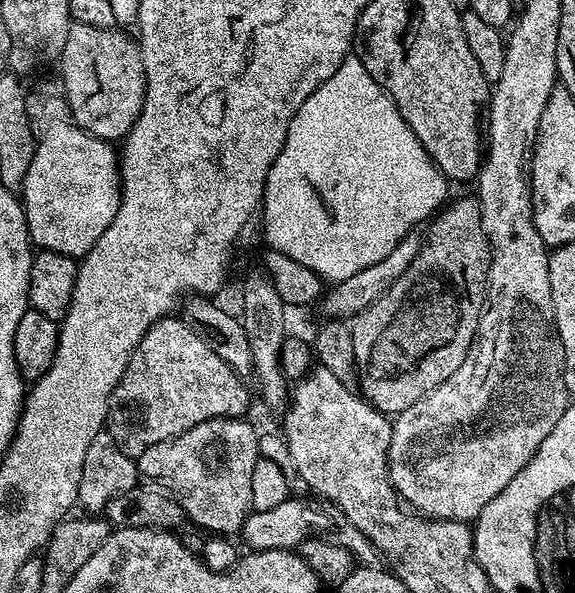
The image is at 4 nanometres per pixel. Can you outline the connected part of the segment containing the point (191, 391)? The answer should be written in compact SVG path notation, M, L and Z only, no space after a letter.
M168 316L159 319L145 332L137 348L129 356L129 364L109 396L105 430L111 434L121 452L138 456L145 448L183 434L189 428L210 418L243 418L251 398L247 395L248 383L209 348L209 344L186 321Z

